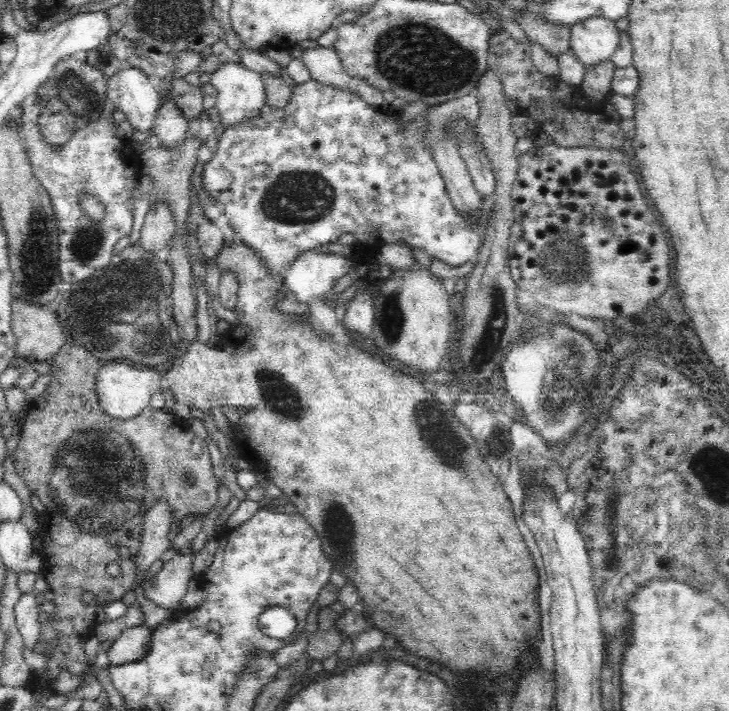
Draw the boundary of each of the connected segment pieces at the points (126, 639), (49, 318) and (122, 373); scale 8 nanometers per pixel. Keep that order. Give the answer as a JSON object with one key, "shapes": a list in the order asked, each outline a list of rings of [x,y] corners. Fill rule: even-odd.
{"shapes":[[[[145,624],[122,631],[116,640],[106,645],[108,663],[120,666],[144,658],[150,652],[152,628]]],[[[12,301],[12,331],[17,341],[17,356],[28,363],[53,359],[65,344],[61,318],[47,307]]],[[[105,362],[95,377],[95,393],[104,414],[113,419],[136,418],[146,407],[156,390],[160,390],[164,380],[163,369],[136,369],[119,362]]]]}

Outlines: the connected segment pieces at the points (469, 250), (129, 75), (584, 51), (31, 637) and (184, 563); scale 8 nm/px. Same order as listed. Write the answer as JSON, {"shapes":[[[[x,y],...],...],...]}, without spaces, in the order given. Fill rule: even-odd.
{"shapes":[[[[312,79],[306,80],[302,84],[294,85],[290,90],[292,91],[292,96],[290,96],[290,102],[286,106],[273,108],[268,103],[262,104],[258,117],[224,128],[224,131],[218,137],[217,148],[211,160],[204,164],[200,175],[204,191],[211,198],[211,201],[223,206],[222,223],[225,228],[233,232],[233,236],[239,236],[242,243],[248,245],[260,257],[260,260],[266,264],[266,269],[268,269],[270,275],[274,276],[274,279],[284,283],[285,279],[282,277],[284,276],[282,270],[284,270],[286,265],[292,265],[294,260],[306,251],[316,249],[322,245],[336,243],[336,240],[342,234],[353,234],[356,238],[354,245],[356,252],[354,252],[352,259],[353,264],[362,264],[364,260],[368,268],[376,265],[376,262],[373,262],[375,252],[378,252],[384,245],[389,244],[402,244],[408,246],[408,248],[420,248],[428,256],[444,261],[451,267],[462,266],[468,260],[475,260],[479,256],[482,244],[484,244],[486,224],[488,224],[488,218],[492,214],[494,203],[485,202],[481,212],[483,215],[479,219],[472,219],[466,213],[462,215],[461,212],[457,212],[457,208],[454,208],[448,196],[445,180],[441,175],[439,166],[434,162],[431,150],[423,142],[429,129],[426,119],[402,123],[398,113],[384,109],[375,110],[375,107],[368,106],[368,103],[360,98],[356,89],[336,88]]],[[[125,66],[109,78],[107,99],[114,105],[114,110],[121,110],[126,115],[134,137],[148,134],[153,128],[160,93],[151,78],[138,67]]],[[[603,16],[580,20],[571,26],[570,51],[589,68],[611,58],[619,47],[620,33],[615,21]]],[[[31,593],[21,594],[14,607],[14,621],[20,631],[24,647],[34,651],[41,637],[42,624],[38,621],[41,609]]],[[[189,549],[178,551],[172,560],[163,564],[160,572],[140,581],[142,593],[160,608],[176,608],[193,578],[192,559]]]]}

